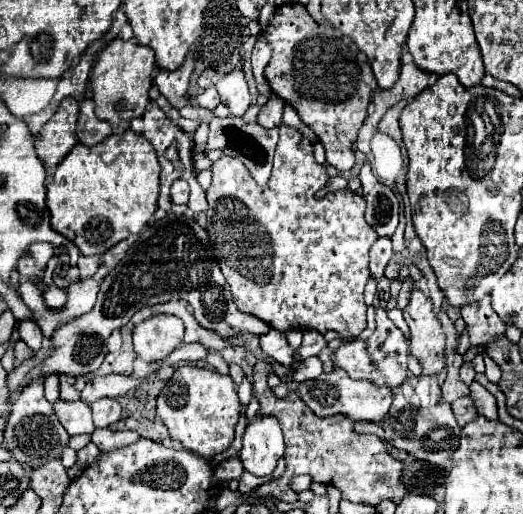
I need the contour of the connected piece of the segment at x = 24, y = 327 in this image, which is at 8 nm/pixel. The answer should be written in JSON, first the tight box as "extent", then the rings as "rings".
{"extent":[18,320,42,352],"rings":[[[20,320],[18,322],[18,334],[20,334],[20,340],[22,342],[26,342],[34,352],[42,346],[42,332],[40,332],[40,328],[38,328],[38,324],[36,322],[32,322],[32,320]]]}

